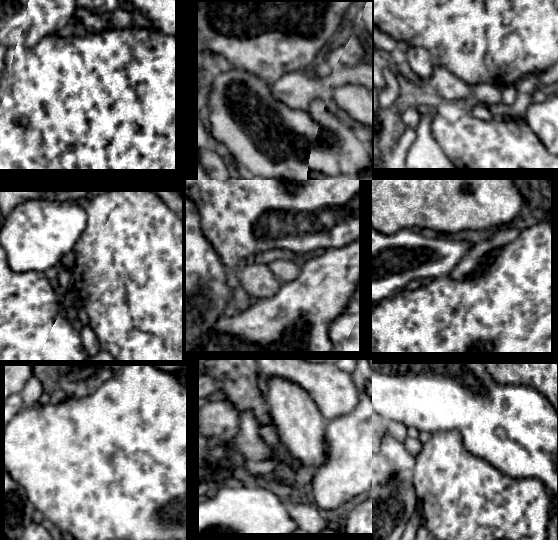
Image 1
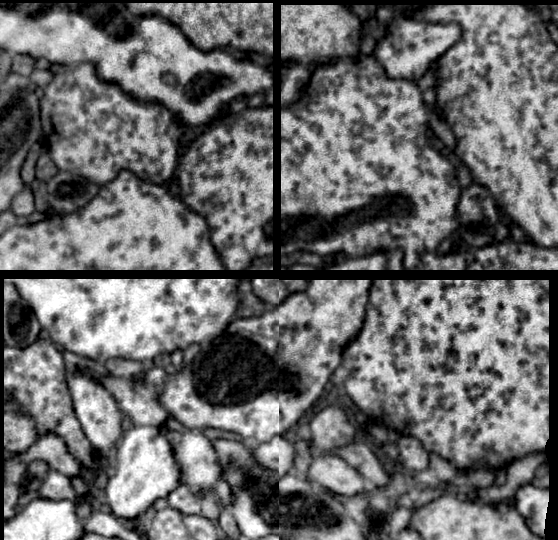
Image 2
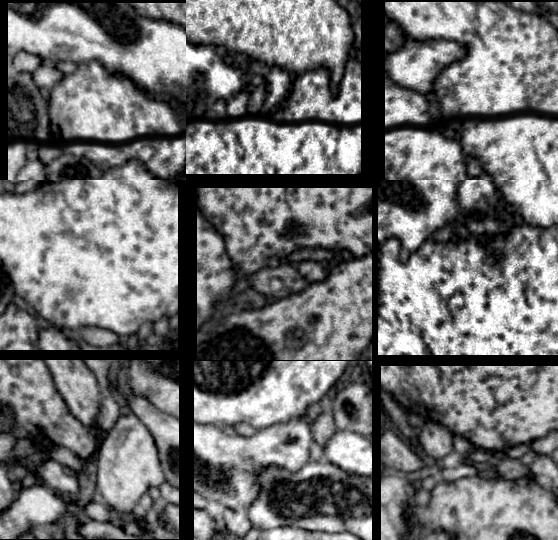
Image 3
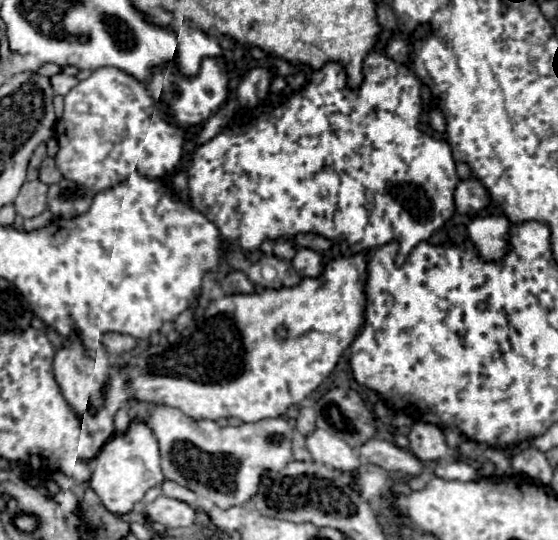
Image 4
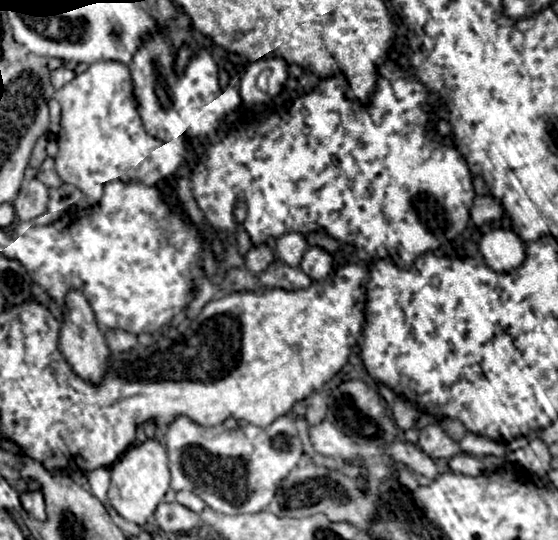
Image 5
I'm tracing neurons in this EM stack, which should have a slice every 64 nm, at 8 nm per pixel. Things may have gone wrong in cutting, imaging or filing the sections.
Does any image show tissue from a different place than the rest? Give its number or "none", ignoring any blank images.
none

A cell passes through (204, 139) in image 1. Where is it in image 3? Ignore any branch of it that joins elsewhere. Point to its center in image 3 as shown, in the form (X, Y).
(170, 495)

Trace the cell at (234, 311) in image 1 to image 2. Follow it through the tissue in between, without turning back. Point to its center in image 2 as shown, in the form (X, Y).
(251, 307)

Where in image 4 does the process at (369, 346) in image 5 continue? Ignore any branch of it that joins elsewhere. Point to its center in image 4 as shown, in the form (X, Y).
(504, 352)

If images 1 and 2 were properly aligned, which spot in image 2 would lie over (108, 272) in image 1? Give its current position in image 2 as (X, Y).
(478, 96)

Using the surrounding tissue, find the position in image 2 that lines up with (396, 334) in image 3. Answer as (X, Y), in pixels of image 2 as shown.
(377, 358)

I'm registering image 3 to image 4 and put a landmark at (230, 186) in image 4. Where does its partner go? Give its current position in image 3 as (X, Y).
(235, 201)

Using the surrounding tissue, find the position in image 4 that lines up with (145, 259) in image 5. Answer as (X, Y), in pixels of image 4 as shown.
(138, 255)

